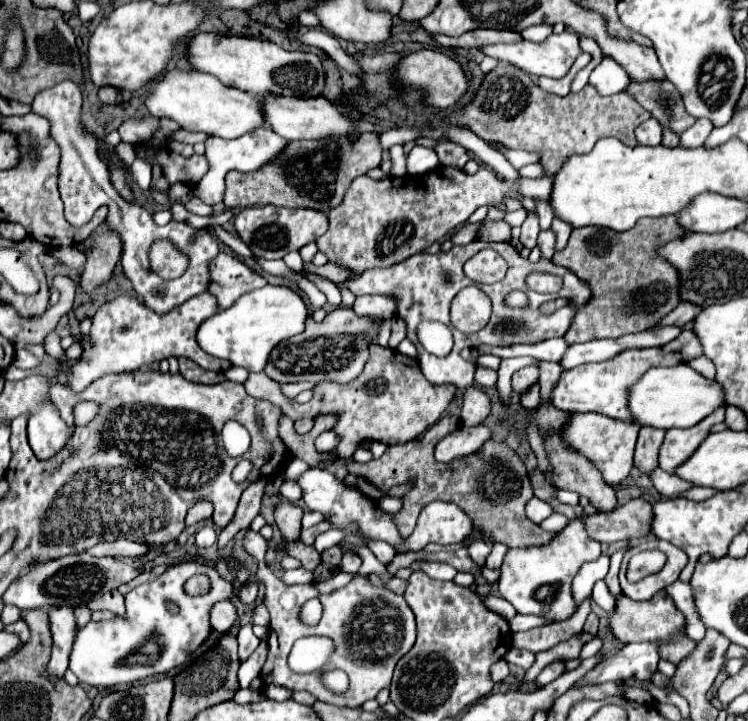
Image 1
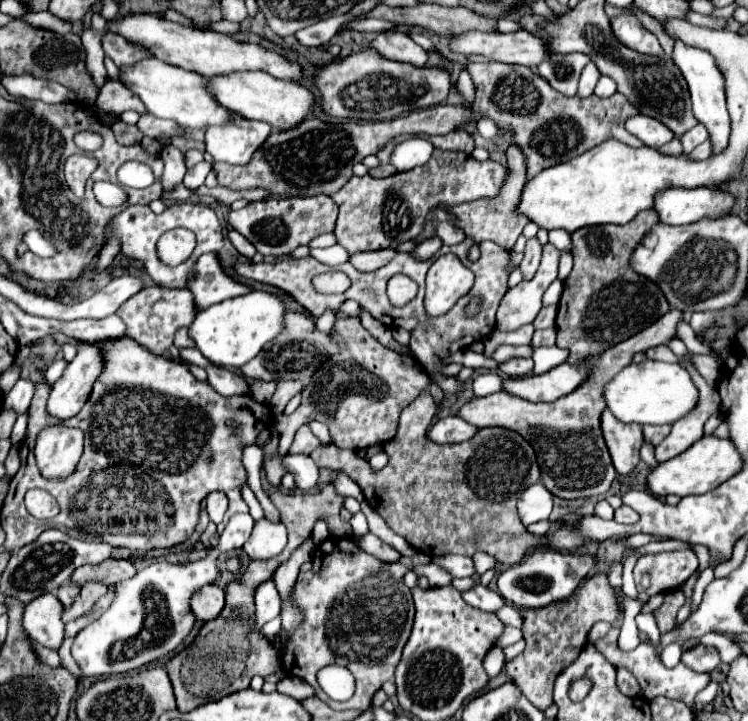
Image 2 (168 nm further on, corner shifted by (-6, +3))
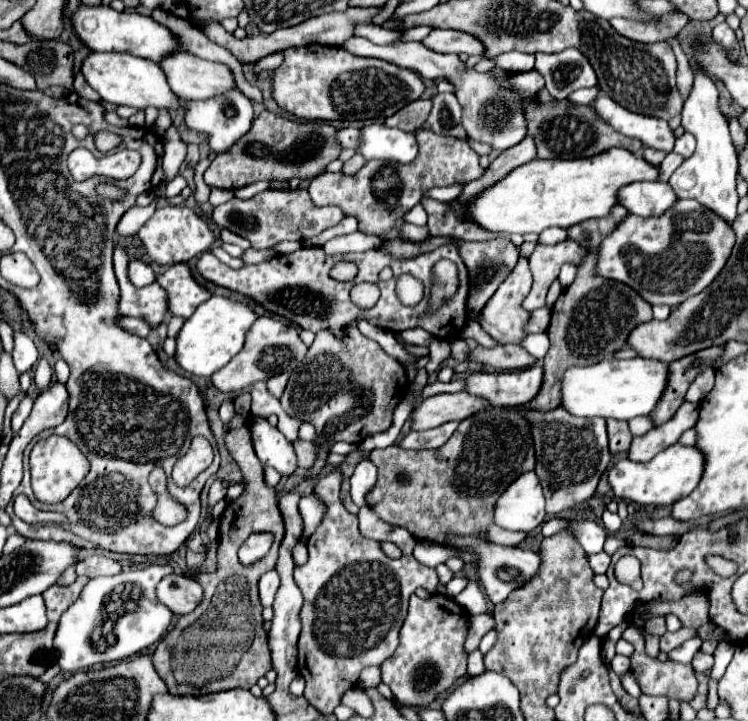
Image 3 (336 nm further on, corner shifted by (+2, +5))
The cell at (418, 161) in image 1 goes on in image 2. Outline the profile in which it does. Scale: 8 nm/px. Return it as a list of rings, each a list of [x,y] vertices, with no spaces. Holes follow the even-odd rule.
[[[408,139],[394,147],[390,155],[390,163],[396,167],[396,171],[410,171],[422,163],[426,163],[432,155],[434,147],[430,141],[422,139]]]

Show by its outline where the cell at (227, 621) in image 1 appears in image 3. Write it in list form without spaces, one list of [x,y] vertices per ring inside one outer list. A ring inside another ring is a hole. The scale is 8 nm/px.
[[[172,573],[158,583],[158,599],[176,615],[192,613],[204,597],[204,589],[192,575]]]

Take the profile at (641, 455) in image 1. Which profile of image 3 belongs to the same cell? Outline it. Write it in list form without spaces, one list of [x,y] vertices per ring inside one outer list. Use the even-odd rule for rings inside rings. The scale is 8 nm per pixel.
[[[710,347],[710,349],[702,349],[698,353],[686,355],[674,363],[670,363],[670,379],[668,379],[668,387],[666,393],[662,397],[662,401],[656,405],[656,409],[650,413],[650,419],[654,423],[654,427],[666,423],[670,417],[674,417],[674,413],[678,411],[678,407],[684,401],[684,395],[690,387],[690,383],[694,381],[694,377],[704,371],[704,365],[710,363],[722,353],[722,347]]]

